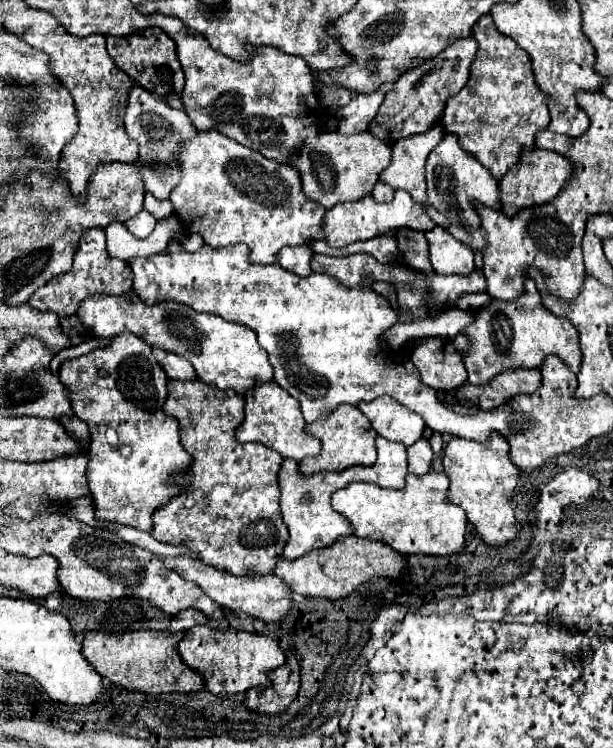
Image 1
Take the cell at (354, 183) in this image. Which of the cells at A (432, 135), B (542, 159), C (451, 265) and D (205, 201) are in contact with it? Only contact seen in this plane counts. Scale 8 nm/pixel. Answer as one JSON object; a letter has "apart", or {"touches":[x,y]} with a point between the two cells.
{"A":{"touches":[389,164]},"B":"apart","C":"apart","D":{"touches":[303,188]}}

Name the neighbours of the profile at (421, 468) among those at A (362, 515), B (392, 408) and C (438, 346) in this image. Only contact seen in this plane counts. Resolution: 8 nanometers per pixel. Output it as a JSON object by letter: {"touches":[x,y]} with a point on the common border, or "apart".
{"A":{"touches":[420,475]},"B":{"touches":[415,442]},"C":"apart"}

